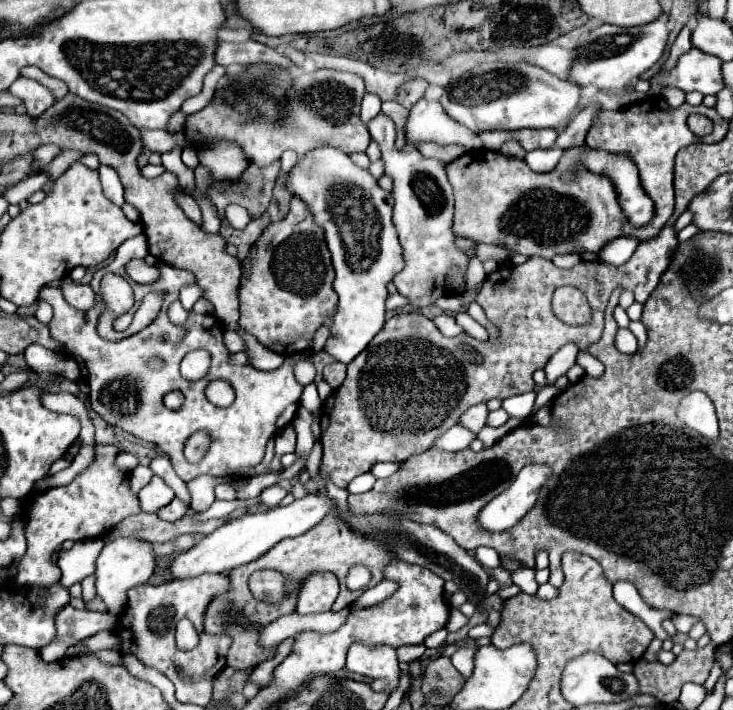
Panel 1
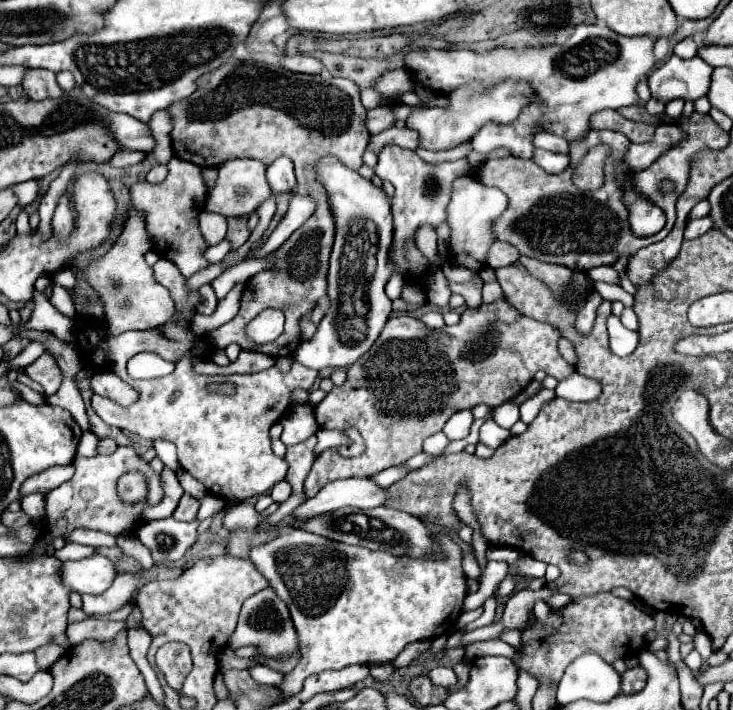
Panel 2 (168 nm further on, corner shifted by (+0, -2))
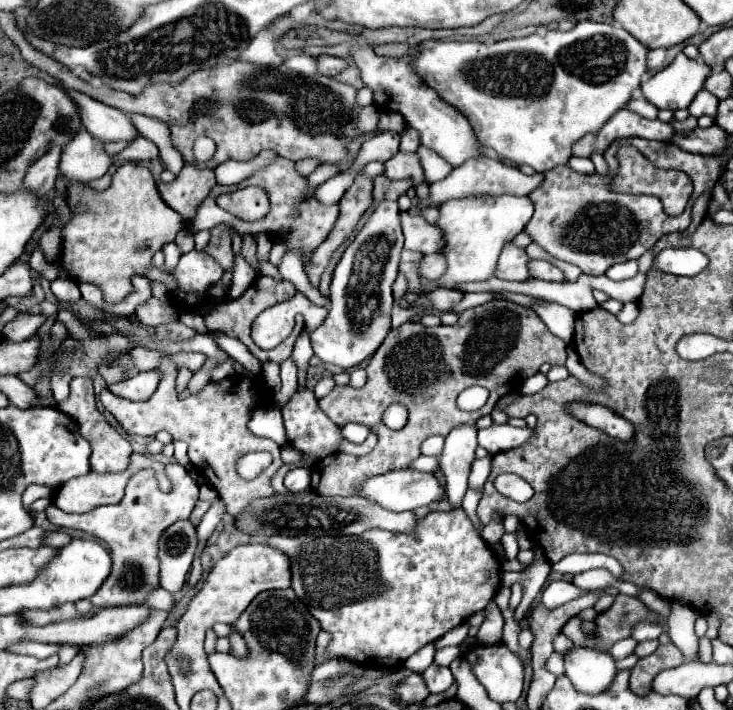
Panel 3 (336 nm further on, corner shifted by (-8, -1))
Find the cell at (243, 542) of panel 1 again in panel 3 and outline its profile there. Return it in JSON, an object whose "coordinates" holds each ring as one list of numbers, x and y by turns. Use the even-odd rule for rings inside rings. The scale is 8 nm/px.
{"coordinates":[[401,469,367,479,361,487,361,495,391,511,413,511,441,501,445,487,433,473]]}

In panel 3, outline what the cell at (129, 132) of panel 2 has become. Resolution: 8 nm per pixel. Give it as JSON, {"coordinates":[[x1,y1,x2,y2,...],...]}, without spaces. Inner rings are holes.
{"coordinates":[[67,91,67,95,77,105,79,117,93,137,107,143,107,141,133,141,139,135,123,111,109,107,101,101,95,101,79,91]]}

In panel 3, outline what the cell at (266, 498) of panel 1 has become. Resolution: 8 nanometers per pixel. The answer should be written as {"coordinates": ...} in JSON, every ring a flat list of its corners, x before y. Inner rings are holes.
{"coordinates":[[293,469,287,473,285,477,285,487,291,493,299,493,309,489,309,477,311,477,311,469]]}

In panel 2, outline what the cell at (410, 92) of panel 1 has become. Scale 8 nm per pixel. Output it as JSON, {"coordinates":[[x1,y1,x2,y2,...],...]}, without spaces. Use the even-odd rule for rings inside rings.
{"coordinates":[[387,104,387,106,379,106,375,110,367,112,367,130,371,134,379,134,387,128,391,128,395,124,395,114,393,114,395,104]]}

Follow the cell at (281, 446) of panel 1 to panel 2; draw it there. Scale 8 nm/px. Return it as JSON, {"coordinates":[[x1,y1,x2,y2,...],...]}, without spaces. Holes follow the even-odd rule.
{"coordinates":[[307,404,293,406,291,412,281,420,281,424,283,424,281,442,285,446,293,446,297,442,303,442,319,430,315,416,313,416,313,408]]}

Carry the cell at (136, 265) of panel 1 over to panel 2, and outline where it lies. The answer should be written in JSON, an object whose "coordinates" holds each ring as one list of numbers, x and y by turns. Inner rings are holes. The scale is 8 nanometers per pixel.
{"coordinates":[[129,208,129,220,125,224,123,234,113,244,113,248,105,256,101,256,99,260,91,262,85,268,87,282,97,290,97,294,105,306,107,330,115,336,119,336,127,330,157,328,157,326,165,324,175,310,175,304,173,304,171,296,167,294,167,288,163,288,161,284,155,284,153,268,143,258,143,254,149,250,151,250,151,240,145,232,143,214]]}

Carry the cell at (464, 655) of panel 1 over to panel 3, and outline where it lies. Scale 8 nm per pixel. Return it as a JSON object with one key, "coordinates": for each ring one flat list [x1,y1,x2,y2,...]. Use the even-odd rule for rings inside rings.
{"coordinates":[[431,663,421,675,425,679,425,685,427,685,429,693,443,693,453,683,453,675,451,675,449,667,441,667,437,663]]}

